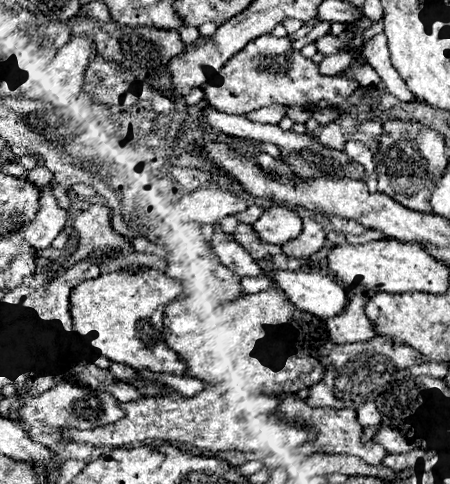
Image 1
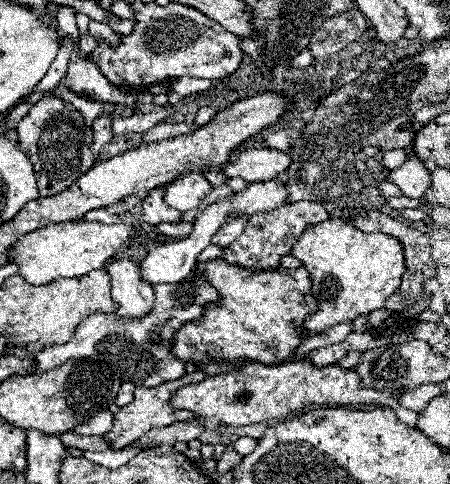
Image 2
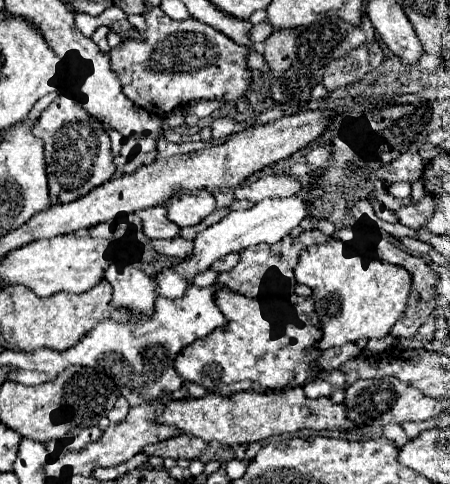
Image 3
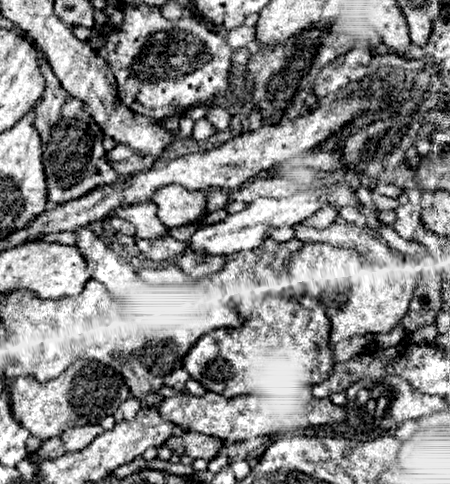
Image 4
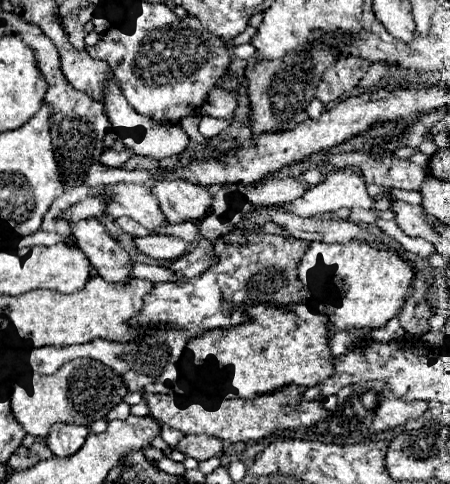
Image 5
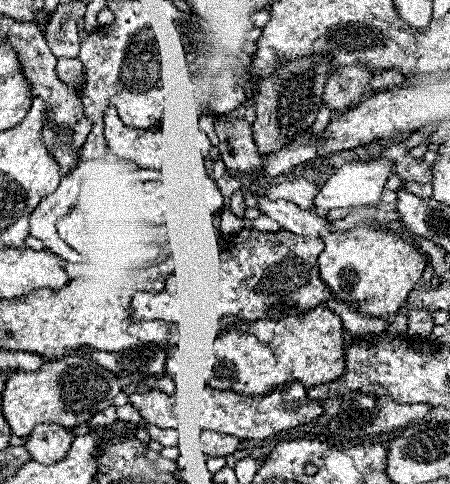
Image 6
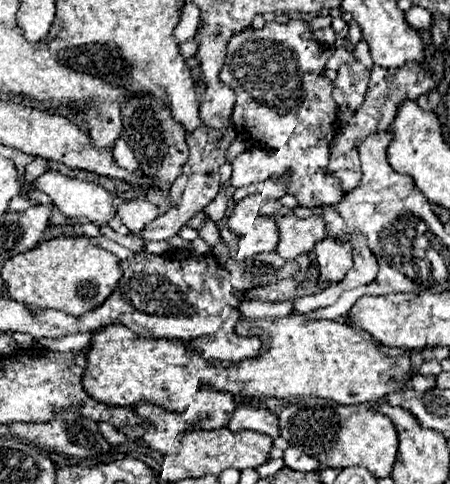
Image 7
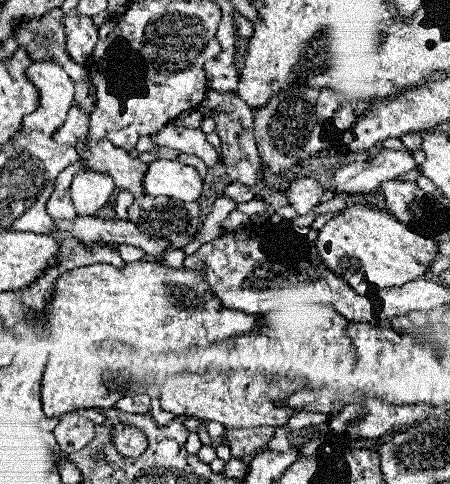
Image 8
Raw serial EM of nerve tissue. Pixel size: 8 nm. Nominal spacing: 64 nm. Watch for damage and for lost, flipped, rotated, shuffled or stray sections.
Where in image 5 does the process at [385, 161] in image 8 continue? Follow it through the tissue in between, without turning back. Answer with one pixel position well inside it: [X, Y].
[345, 189]

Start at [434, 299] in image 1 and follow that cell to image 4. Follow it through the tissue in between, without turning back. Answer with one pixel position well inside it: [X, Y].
[17, 321]

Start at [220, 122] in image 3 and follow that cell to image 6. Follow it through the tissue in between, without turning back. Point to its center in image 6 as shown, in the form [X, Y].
[228, 95]

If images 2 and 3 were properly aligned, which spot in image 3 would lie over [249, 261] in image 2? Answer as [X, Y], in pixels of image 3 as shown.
[252, 284]

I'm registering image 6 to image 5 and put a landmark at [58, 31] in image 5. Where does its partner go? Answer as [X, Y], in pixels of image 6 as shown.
[51, 32]

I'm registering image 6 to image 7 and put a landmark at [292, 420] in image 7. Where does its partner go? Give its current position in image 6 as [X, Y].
[109, 378]

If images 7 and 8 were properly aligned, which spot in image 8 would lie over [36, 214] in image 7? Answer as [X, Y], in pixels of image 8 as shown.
[402, 194]

